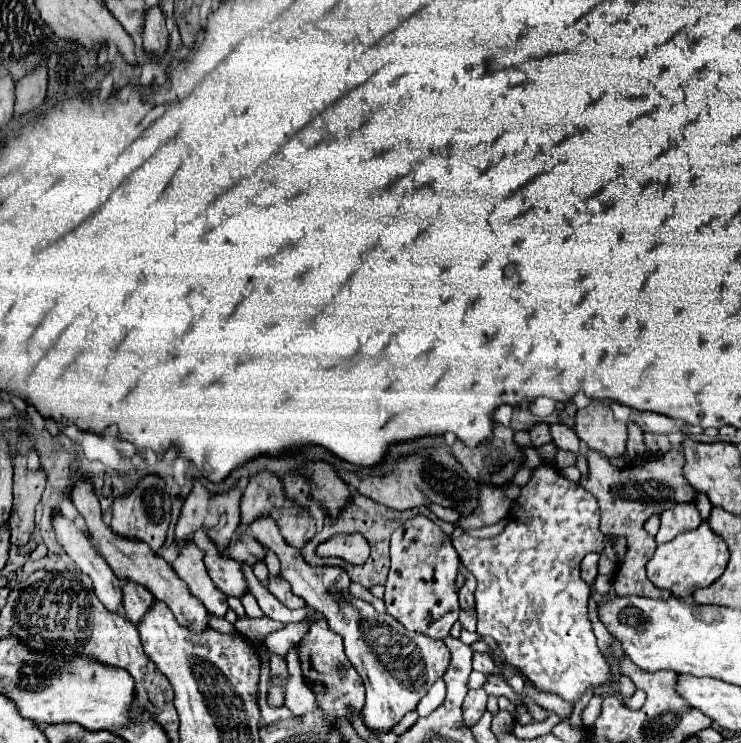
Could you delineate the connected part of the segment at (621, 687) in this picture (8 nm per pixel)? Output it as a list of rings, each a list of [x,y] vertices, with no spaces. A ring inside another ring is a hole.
[[[618,676],[616,678],[616,686],[618,686],[618,692],[624,696],[624,698],[630,698],[636,690],[636,686],[632,684],[632,680],[628,676]]]

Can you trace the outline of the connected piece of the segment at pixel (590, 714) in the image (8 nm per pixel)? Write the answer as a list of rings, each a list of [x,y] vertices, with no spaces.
[[[594,694],[582,713],[582,722],[585,727],[590,727],[594,724],[601,713],[602,697],[599,694]]]

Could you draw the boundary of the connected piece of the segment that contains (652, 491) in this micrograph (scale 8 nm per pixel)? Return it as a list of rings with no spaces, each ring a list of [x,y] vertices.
[[[594,450],[588,454],[588,464],[590,464],[590,476],[588,480],[582,480],[582,488],[594,494],[594,498],[600,504],[600,530],[610,536],[616,534],[614,538],[626,538],[626,556],[622,558],[622,564],[616,568],[612,586],[616,594],[638,594],[646,598],[670,598],[666,590],[660,590],[648,582],[646,576],[646,562],[654,554],[654,538],[644,532],[644,522],[650,516],[658,516],[666,510],[666,502],[682,504],[682,502],[694,502],[696,492],[692,486],[686,482],[682,468],[684,468],[684,456],[680,460],[678,450],[670,450],[660,458],[648,458],[642,466],[634,466],[628,470],[618,470],[614,468],[608,458],[602,454],[596,454]]]

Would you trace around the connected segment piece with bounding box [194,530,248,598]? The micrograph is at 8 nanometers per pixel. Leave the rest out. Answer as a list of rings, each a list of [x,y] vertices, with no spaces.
[[[204,530],[196,534],[194,542],[204,552],[204,564],[208,570],[208,576],[212,578],[214,586],[222,590],[226,596],[242,598],[248,592],[248,584],[242,572],[242,566],[228,560],[222,554],[216,554],[216,546],[208,546],[208,538],[204,538]]]

